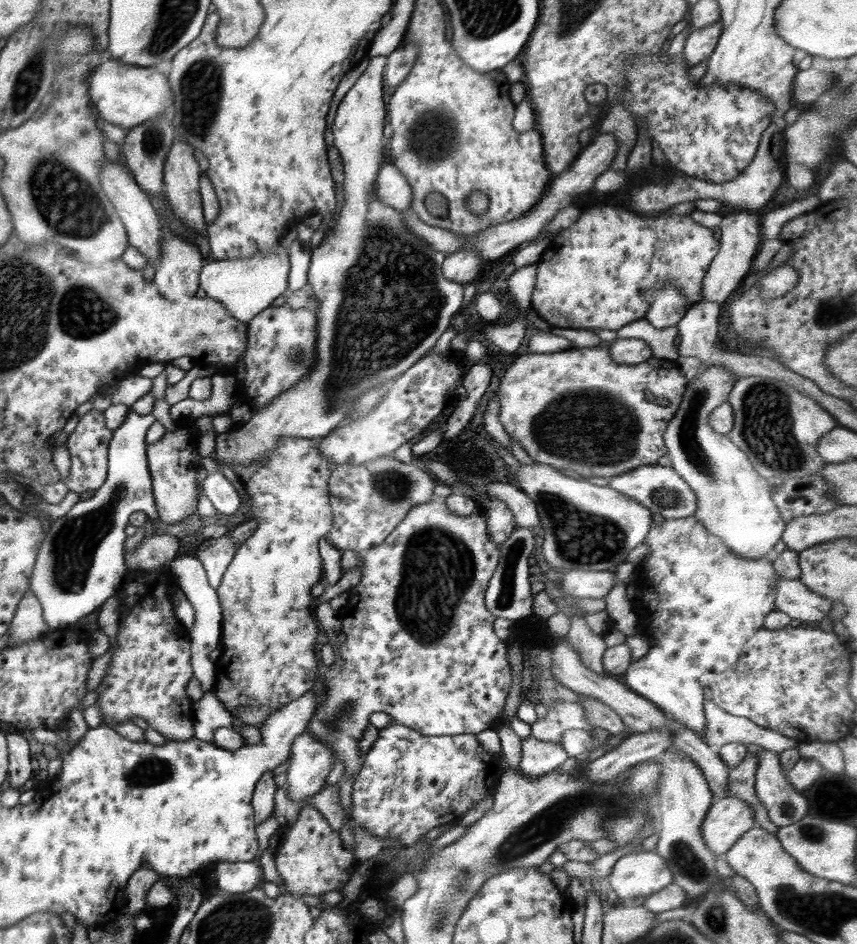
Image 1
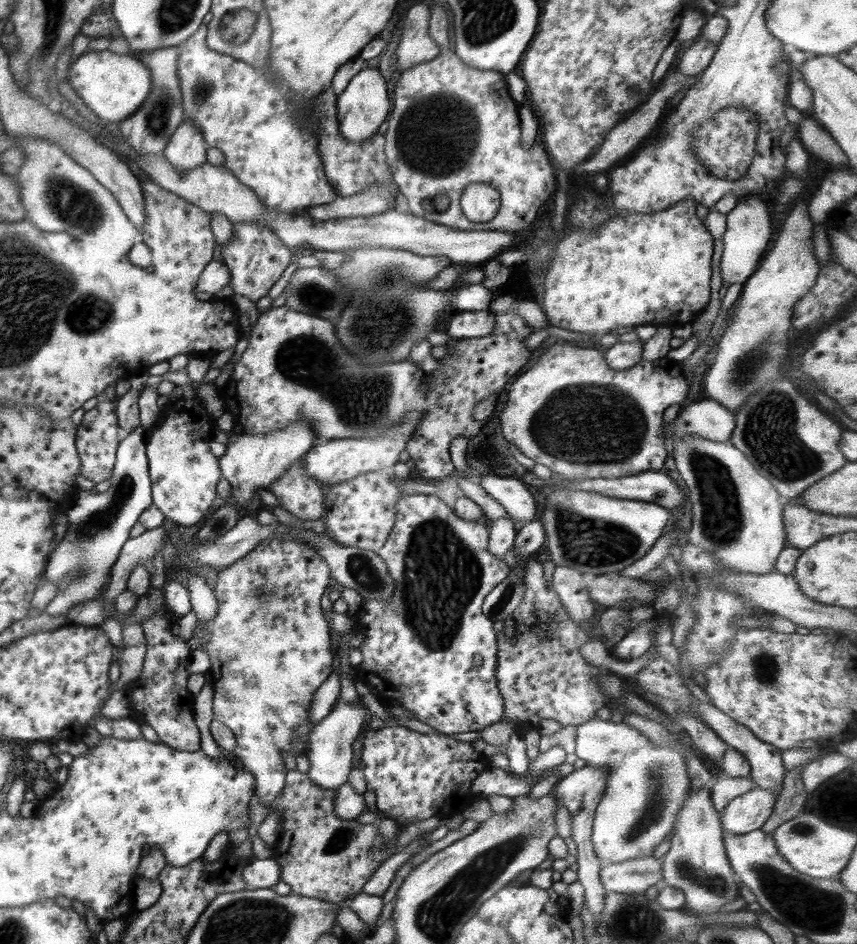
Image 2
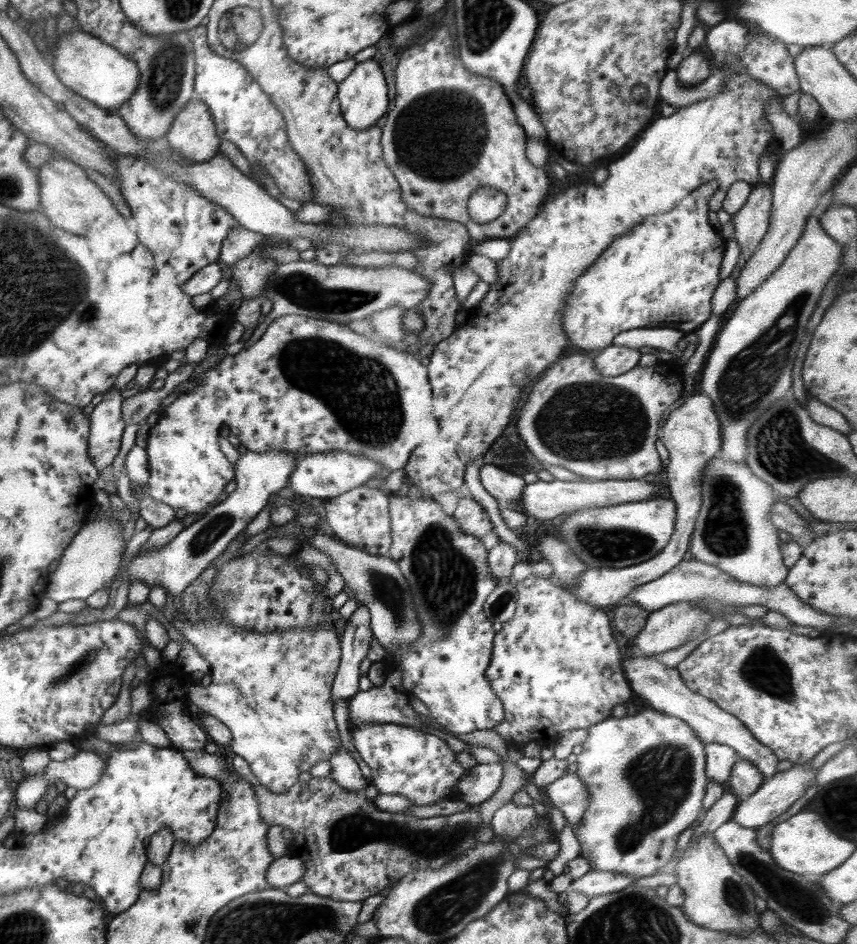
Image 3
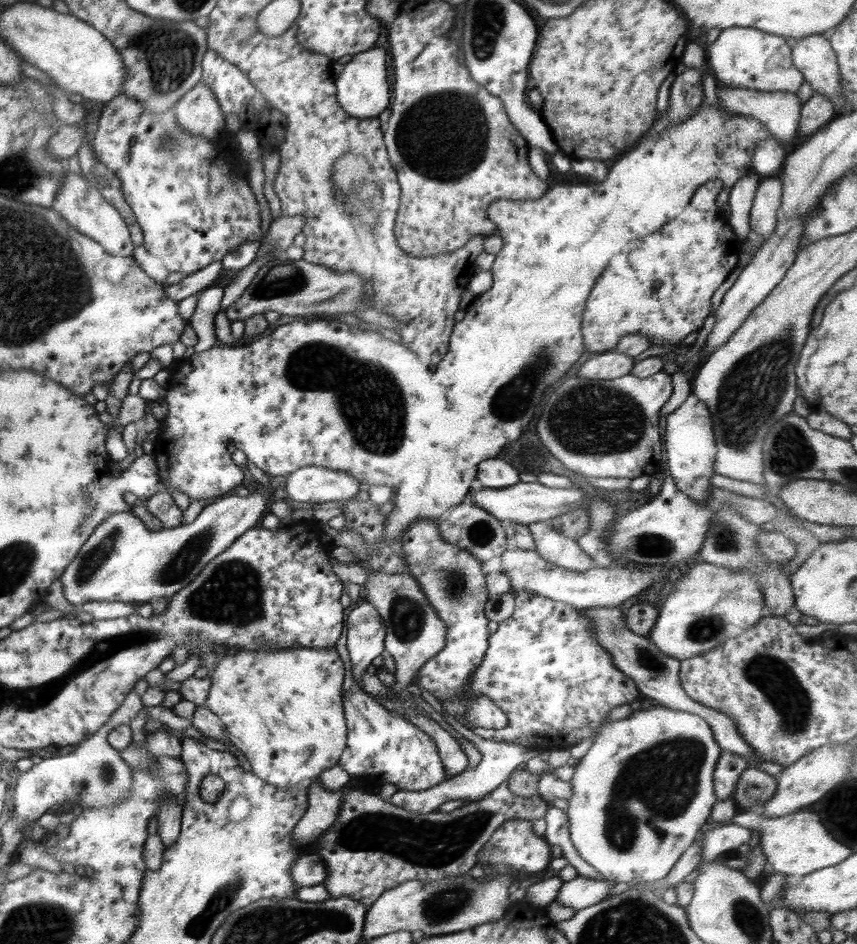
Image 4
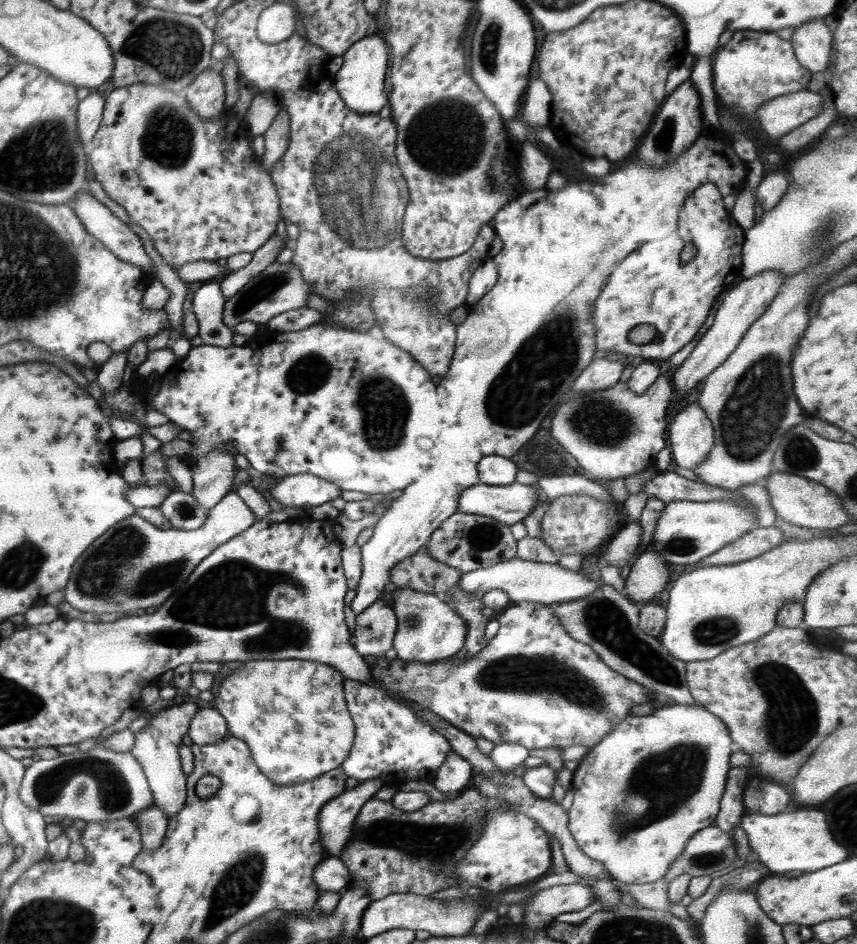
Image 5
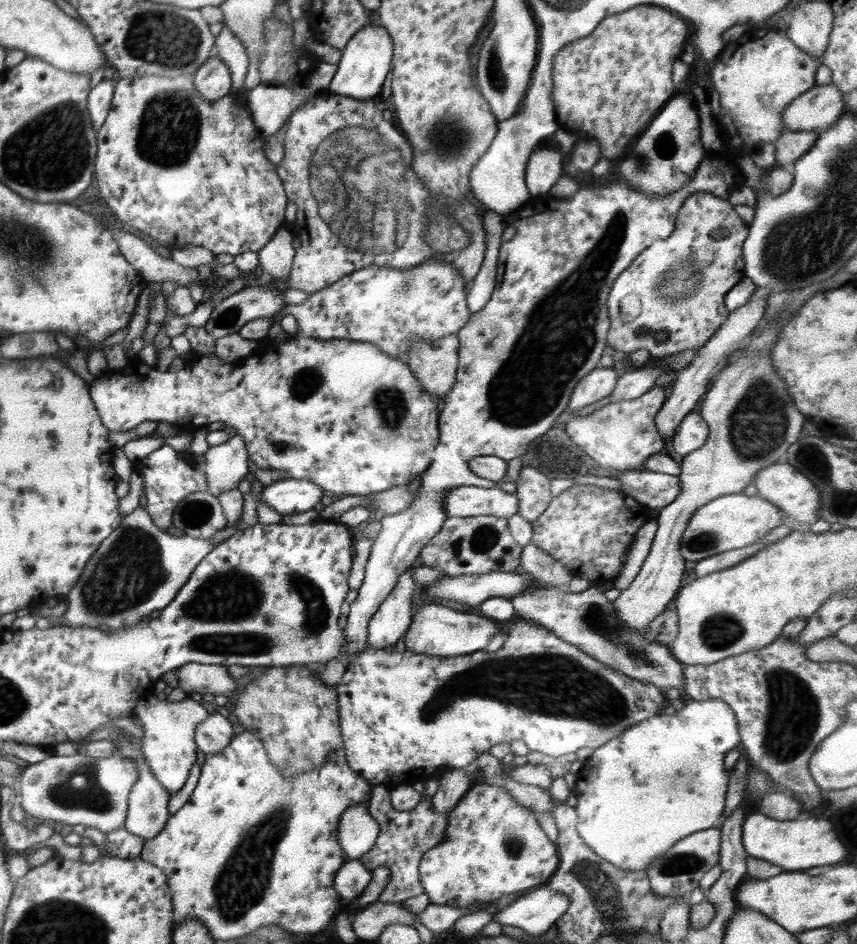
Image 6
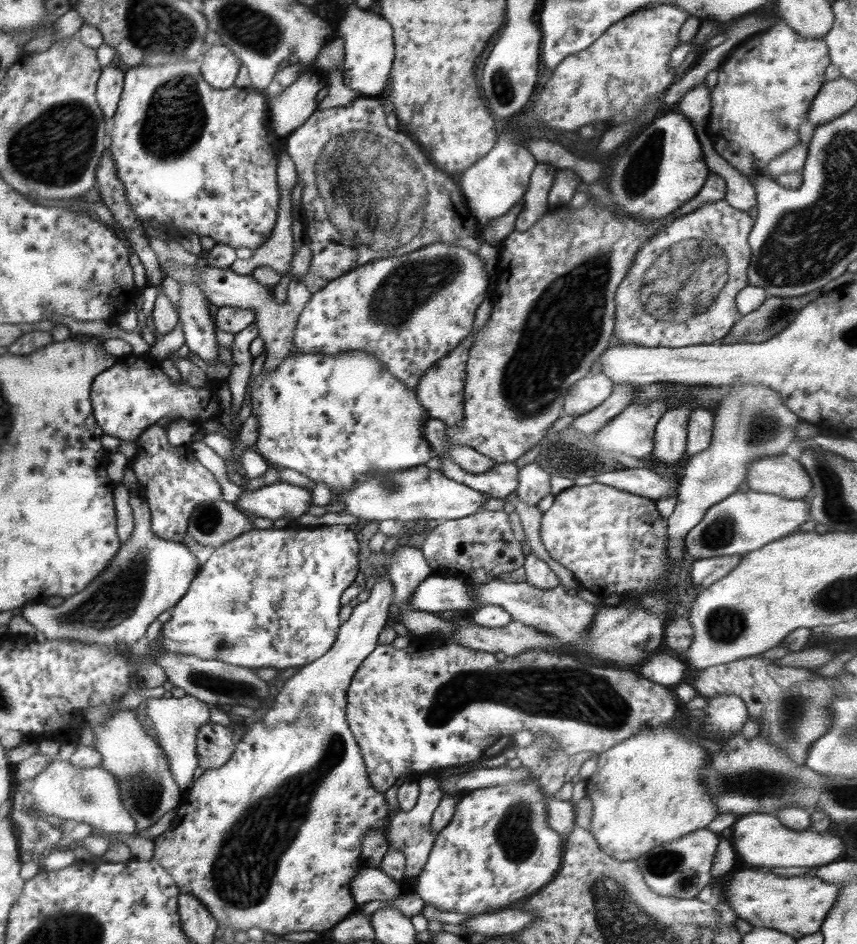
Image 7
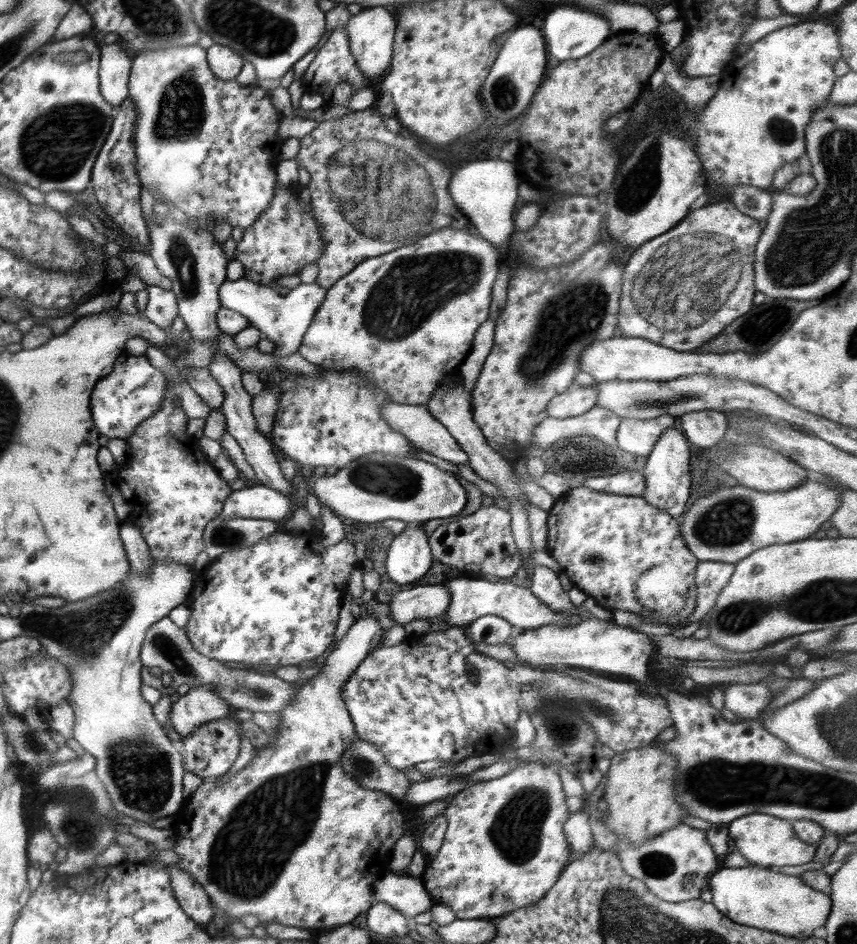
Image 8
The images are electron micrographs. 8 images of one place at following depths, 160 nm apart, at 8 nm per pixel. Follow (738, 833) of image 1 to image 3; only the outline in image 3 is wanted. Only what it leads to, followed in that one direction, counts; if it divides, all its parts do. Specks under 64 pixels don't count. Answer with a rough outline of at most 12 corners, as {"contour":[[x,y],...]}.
{"contour":[[794,765],[740,798],[732,821],[758,829],[800,800],[818,769]]}

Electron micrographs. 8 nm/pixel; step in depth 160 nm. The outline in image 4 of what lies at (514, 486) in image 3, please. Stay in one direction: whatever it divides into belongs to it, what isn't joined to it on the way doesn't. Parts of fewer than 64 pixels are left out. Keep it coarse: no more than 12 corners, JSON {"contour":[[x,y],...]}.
{"contour":[[498,458],[477,465],[478,482],[488,488],[514,486],[513,466]]}

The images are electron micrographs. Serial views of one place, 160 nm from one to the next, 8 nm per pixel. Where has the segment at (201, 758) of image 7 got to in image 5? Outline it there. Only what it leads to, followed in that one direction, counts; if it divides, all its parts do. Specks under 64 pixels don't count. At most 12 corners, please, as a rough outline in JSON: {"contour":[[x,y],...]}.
{"contour":[[199,707],[188,728],[200,746],[223,741],[226,720],[214,707]]}

